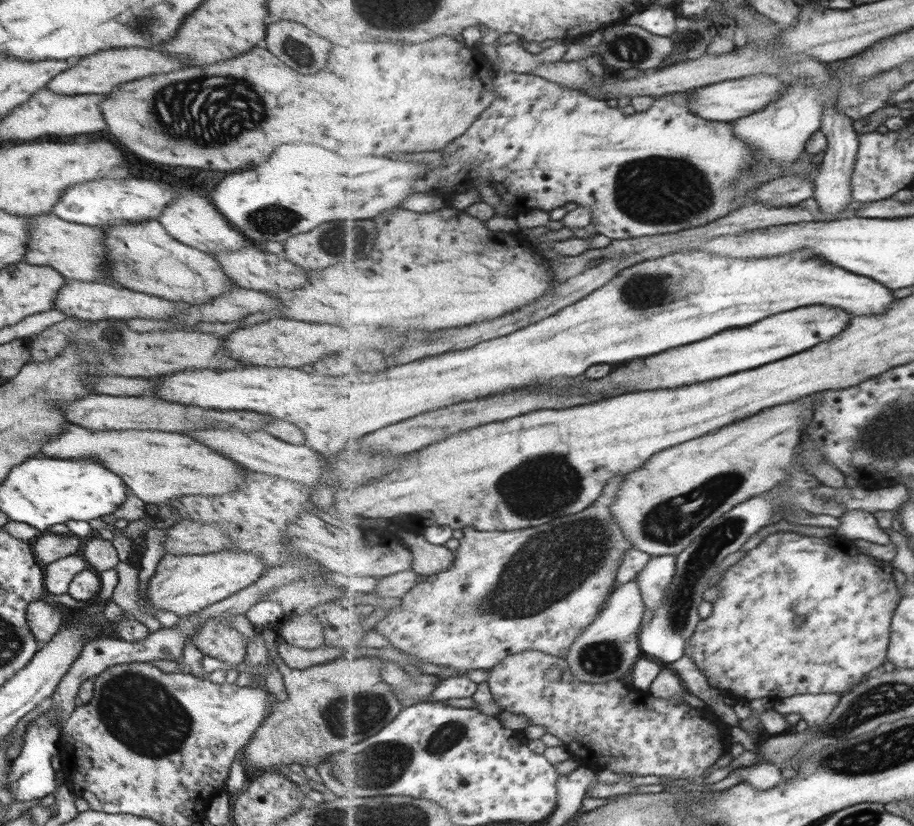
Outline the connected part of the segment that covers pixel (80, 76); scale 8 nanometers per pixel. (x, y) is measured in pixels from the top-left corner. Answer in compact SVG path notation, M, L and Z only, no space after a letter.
M138 47L110 48L90 56L82 56L78 62L72 64L72 69L57 74L44 89L65 95L104 94L116 90L127 82L144 78L144 76L172 72L184 66L186 64L182 64L182 60L163 52L156 52L156 50Z

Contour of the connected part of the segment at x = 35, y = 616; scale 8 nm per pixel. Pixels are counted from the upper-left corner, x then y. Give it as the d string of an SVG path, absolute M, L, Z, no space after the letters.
M42 600L28 605L26 620L37 640L48 642L60 629L62 610Z

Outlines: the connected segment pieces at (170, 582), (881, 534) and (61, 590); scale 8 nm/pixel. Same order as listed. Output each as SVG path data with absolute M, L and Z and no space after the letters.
M219 551L178 556L166 554L158 563L154 577L150 579L146 598L157 608L184 618L254 584L265 571L264 561L250 552Z
M849 510L840 518L841 525L836 533L854 540L870 540L872 543L888 545L894 537L880 526L876 514L866 510Z
M81 553L62 557L47 564L44 566L45 590L56 596L66 594L73 578L86 568L89 568L88 562Z

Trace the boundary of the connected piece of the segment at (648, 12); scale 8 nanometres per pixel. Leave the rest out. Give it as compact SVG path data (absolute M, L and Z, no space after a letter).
M652 4L625 21L627 24L640 26L654 34L671 37L677 31L678 19L674 9Z

